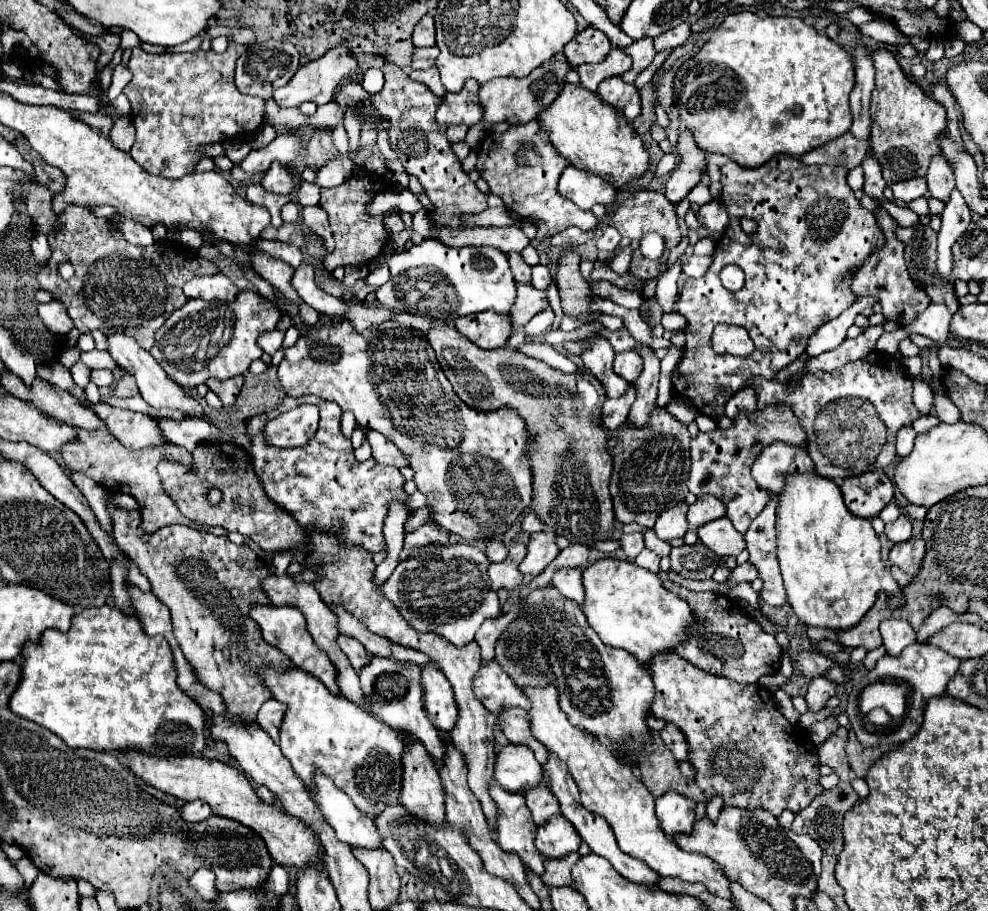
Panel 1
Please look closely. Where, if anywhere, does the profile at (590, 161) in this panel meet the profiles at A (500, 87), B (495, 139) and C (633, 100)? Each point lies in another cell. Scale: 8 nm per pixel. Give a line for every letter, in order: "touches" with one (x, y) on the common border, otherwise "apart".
A: touches (552, 99)
B: touches (558, 151)
C: touches (613, 107)

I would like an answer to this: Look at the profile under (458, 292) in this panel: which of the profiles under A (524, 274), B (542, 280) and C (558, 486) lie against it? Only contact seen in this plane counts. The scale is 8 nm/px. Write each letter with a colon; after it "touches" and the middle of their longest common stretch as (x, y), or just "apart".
A: touches (510, 268)
B: apart
C: touches (440, 319)

